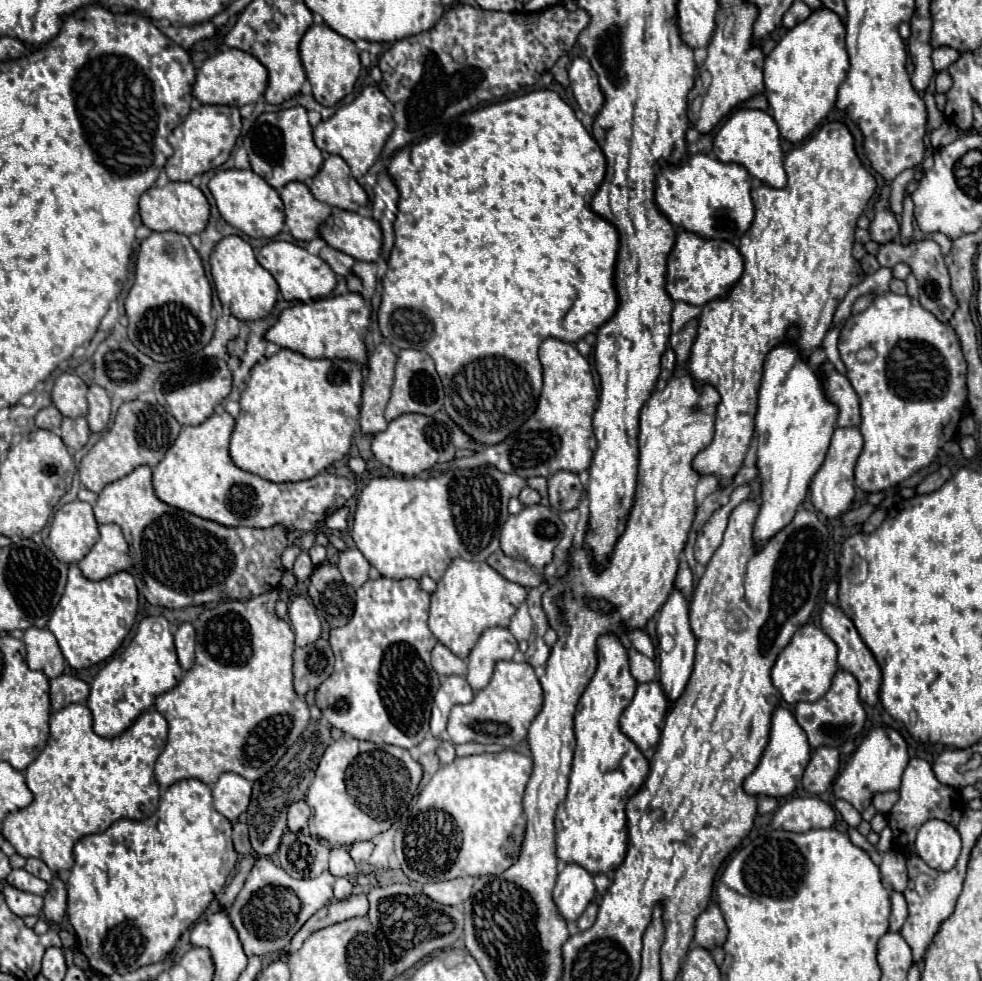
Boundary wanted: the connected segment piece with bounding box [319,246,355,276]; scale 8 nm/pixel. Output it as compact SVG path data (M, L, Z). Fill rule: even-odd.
M325 246L325 248L319 252L319 256L321 256L321 258L333 268L333 272L339 274L339 276L347 276L347 274L351 272L353 264L355 264L355 258L343 254L343 252L339 252L339 250L331 248L331 246Z

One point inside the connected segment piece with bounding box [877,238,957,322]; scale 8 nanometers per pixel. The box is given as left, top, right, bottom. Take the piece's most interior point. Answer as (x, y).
(924, 257)

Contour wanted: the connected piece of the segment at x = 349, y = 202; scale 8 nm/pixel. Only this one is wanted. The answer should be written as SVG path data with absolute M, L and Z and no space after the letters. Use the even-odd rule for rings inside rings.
M329 156L323 162L323 168L311 180L309 190L317 200L341 210L357 212L369 202L367 192L359 184L355 184L347 162L343 162L343 158L339 156Z

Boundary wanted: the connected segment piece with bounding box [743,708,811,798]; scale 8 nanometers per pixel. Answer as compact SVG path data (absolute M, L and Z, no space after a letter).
M777 708L773 712L769 744L761 756L757 770L745 780L743 788L747 794L755 794L755 796L775 796L775 798L789 796L795 790L795 786L801 782L809 758L811 758L811 748L807 742L807 734L803 734L803 728L797 724L795 716L787 708Z

